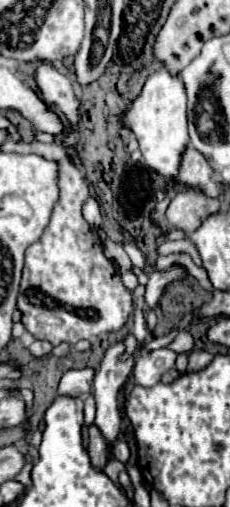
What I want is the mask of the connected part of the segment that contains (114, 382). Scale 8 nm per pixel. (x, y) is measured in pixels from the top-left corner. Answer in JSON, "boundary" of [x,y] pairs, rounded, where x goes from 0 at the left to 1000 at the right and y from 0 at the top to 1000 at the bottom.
{"boundary":[[[500,677],[491,684],[465,688],[404,759],[404,779],[422,791],[413,838],[457,862],[474,893],[491,886],[491,874],[517,866],[517,838],[526,838],[526,819],[509,807],[509,771],[578,732],[578,704],[535,712],[526,708],[535,692],[543,692],[535,677]]]}

